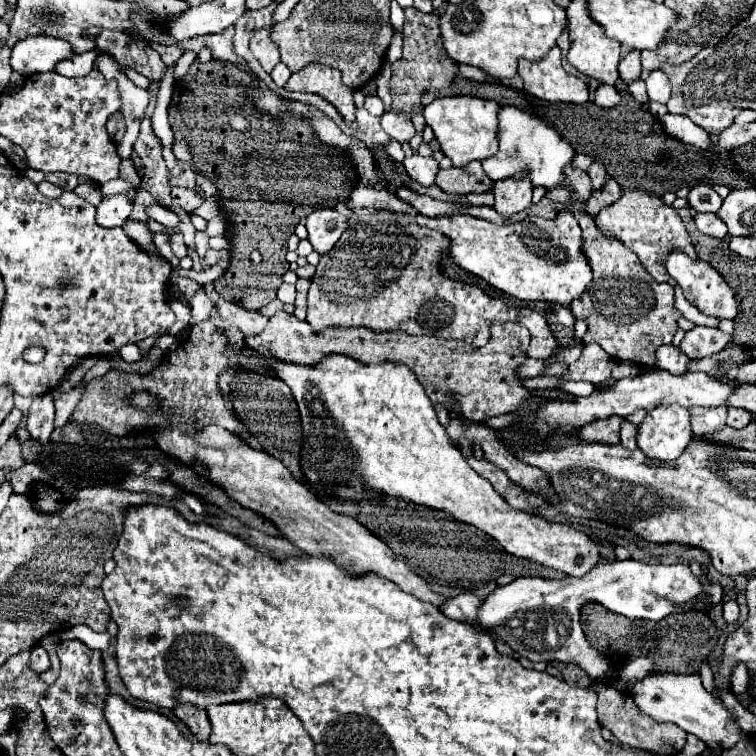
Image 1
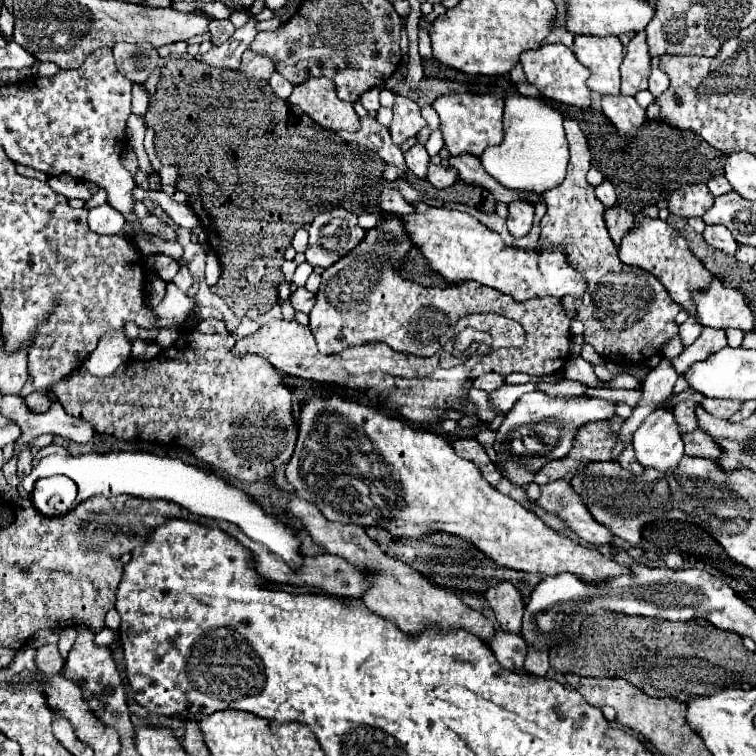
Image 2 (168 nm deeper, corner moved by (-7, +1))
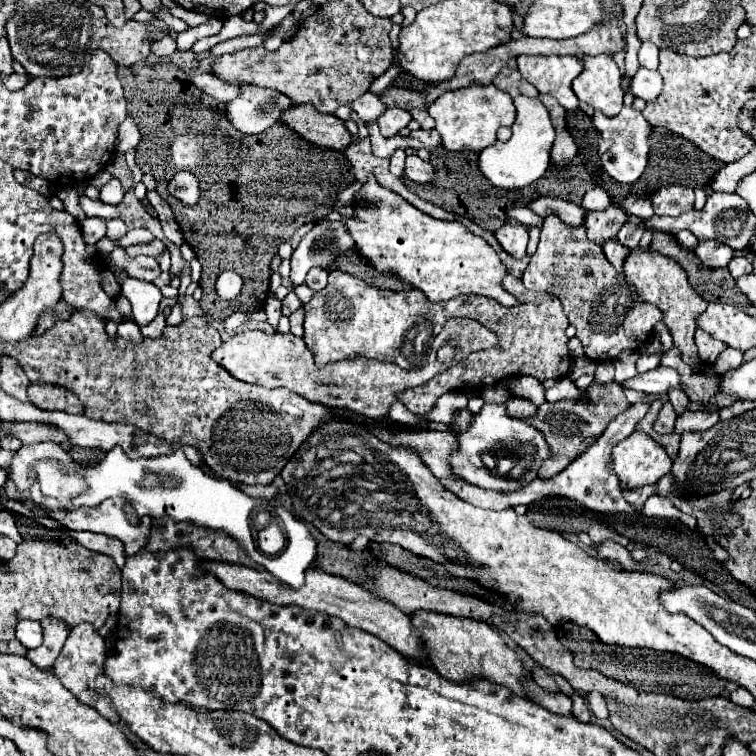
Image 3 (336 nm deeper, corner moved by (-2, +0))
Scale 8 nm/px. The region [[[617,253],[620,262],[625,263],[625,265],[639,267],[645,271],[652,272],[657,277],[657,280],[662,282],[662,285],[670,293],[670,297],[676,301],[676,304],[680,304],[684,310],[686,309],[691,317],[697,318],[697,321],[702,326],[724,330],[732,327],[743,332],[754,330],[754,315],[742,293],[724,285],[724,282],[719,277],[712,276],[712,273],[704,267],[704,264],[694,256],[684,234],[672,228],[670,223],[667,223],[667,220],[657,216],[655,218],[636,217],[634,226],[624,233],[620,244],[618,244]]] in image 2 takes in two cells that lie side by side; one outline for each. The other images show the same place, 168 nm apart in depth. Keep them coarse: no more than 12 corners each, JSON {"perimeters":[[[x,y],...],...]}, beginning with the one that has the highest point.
{"perimeters":[[[636,217],[620,262],[652,272],[697,318],[691,291],[713,276],[667,220]],[[713,276],[691,291],[705,327],[754,330],[745,297]]]}

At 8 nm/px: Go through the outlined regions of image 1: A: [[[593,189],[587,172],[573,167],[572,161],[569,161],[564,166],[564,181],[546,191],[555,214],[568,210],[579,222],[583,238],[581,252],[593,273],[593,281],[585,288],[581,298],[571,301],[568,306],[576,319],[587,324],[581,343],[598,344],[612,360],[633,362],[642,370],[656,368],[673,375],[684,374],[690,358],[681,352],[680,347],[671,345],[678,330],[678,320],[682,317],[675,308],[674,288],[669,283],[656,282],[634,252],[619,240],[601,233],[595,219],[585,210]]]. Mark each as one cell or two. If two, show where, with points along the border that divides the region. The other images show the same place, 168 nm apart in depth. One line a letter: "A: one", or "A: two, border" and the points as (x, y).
A: two, border (670, 344), (663, 344), (655, 352), (655, 367)

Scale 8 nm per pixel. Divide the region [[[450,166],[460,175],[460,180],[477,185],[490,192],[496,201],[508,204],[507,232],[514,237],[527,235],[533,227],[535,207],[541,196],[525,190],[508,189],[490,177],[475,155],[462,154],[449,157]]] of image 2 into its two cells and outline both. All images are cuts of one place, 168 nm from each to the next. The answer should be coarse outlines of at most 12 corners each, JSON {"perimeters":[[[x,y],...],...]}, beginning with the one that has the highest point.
{"perimeters":[[[475,155],[449,157],[460,180],[490,192],[496,201],[510,203],[517,196],[536,204],[541,196],[508,189],[490,177]],[[524,196],[508,203],[509,234],[521,238],[533,227],[534,205]]]}

